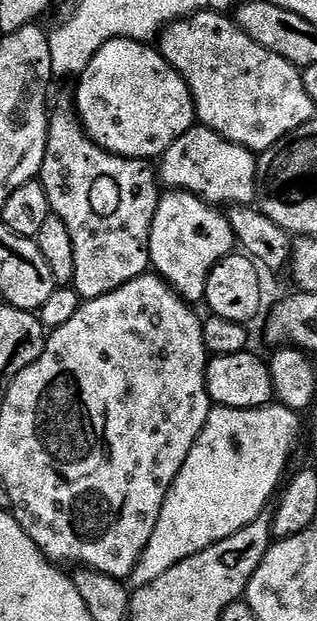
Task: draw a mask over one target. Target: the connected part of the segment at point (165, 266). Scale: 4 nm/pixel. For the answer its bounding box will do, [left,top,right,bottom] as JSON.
[148,191,236,302]

